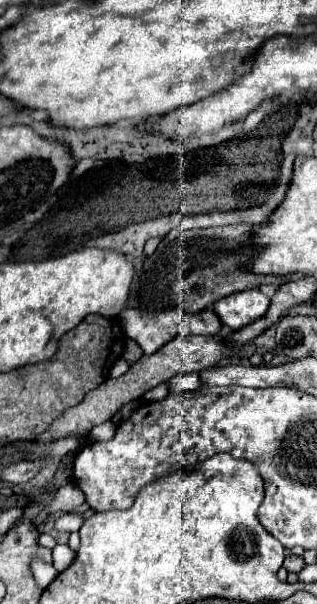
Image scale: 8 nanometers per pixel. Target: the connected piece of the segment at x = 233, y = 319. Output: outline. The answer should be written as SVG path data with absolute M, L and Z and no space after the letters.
M258 289L238 291L214 303L216 315L232 331L238 331L244 325L254 323L268 311L268 307L270 307L270 297L262 295Z

